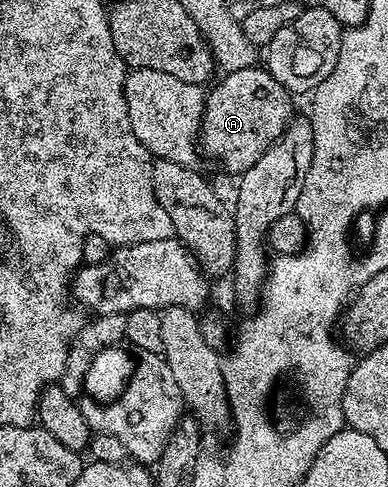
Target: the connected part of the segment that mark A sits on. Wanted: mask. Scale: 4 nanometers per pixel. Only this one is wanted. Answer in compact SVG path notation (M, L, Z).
M264 66L234 70L223 79L221 84L213 83L207 89L198 140L204 143L210 159L217 160L228 172L243 174L270 150L272 143L294 119L294 96Z

